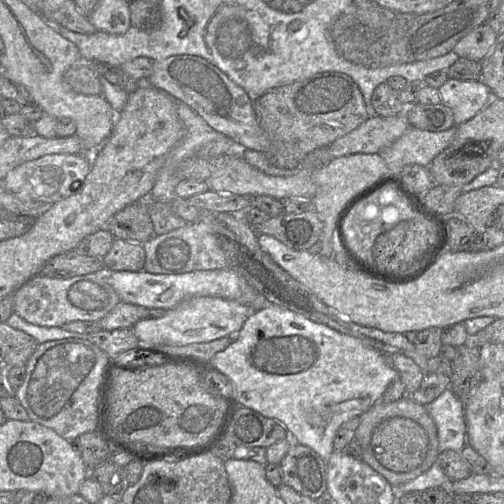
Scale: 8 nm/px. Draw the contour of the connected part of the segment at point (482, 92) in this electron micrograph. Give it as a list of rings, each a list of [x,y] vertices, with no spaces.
[[[448,79],[438,90],[441,103],[453,111],[456,126],[473,118],[492,100],[492,92],[482,81]]]

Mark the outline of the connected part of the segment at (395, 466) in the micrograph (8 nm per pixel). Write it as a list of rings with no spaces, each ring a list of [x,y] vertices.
[[[393,417],[374,429],[371,448],[382,466],[397,473],[406,473],[424,461],[428,436],[421,425],[412,419]]]

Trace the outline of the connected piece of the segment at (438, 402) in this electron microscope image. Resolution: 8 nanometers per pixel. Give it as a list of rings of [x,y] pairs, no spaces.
[[[449,387],[427,404],[426,409],[437,427],[439,453],[444,450],[461,452],[467,445],[463,400]]]

